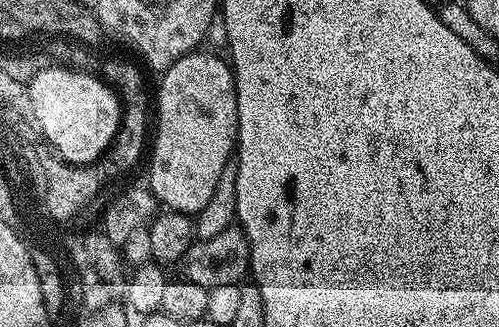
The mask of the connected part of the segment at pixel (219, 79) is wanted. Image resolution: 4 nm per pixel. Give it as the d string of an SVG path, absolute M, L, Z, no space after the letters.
M193 51L180 57L159 74L160 90L154 93L154 140L150 145L152 162L148 165L147 188L165 210L195 215L209 202L218 177L228 161L233 160L238 127L236 80L232 66L216 53Z

